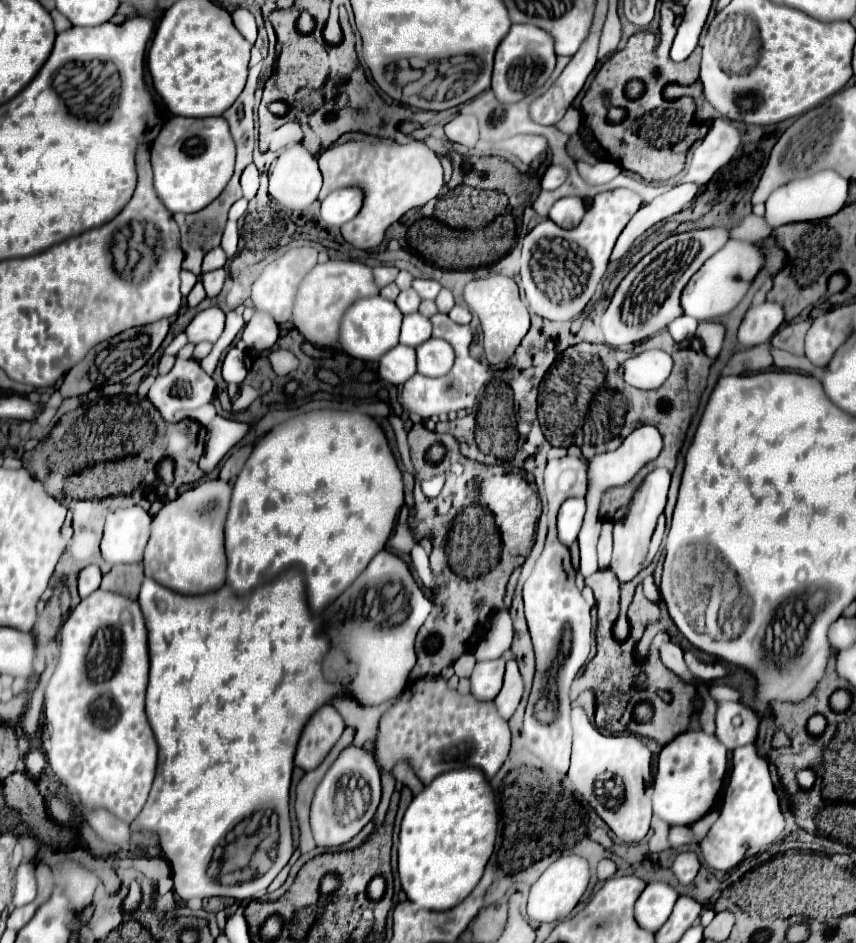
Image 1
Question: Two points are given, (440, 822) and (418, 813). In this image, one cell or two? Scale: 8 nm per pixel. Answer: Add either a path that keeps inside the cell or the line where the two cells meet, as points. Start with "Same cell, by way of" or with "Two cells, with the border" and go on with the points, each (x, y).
Same cell, by way of (429, 819)

